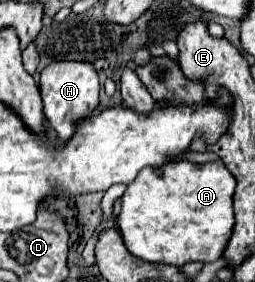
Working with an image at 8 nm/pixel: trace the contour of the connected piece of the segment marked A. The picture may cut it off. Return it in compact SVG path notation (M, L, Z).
M180 160L164 168L162 176L152 174L152 170L142 170L136 176L136 182L132 182L120 198L122 208L116 222L124 246L130 254L146 262L162 262L172 266L182 266L188 262L216 262L222 256L224 246L228 244L228 234L232 232L234 188L236 178L222 166L220 160L210 164L194 164Z

